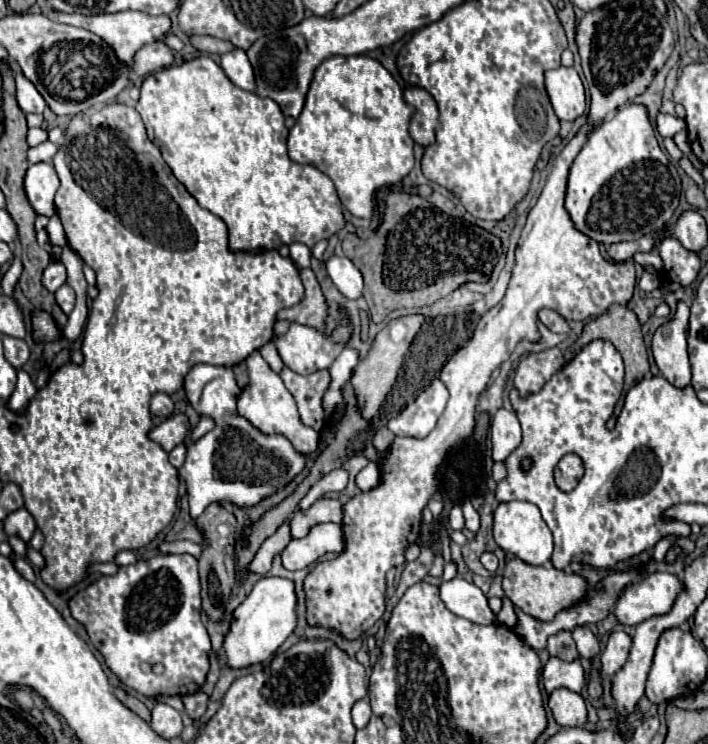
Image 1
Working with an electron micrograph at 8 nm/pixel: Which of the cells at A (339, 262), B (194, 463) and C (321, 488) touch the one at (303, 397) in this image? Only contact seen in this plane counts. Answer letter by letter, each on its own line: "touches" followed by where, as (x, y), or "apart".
A: apart
B: apart
C: apart

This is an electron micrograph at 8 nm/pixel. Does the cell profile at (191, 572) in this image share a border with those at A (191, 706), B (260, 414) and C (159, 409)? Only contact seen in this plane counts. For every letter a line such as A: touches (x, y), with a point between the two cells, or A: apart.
A: touches (191, 693)
B: apart
C: apart

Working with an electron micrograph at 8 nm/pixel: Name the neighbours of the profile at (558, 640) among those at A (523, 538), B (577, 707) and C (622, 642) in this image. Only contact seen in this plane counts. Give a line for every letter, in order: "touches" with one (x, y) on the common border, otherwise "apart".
A: apart
B: apart
C: apart

